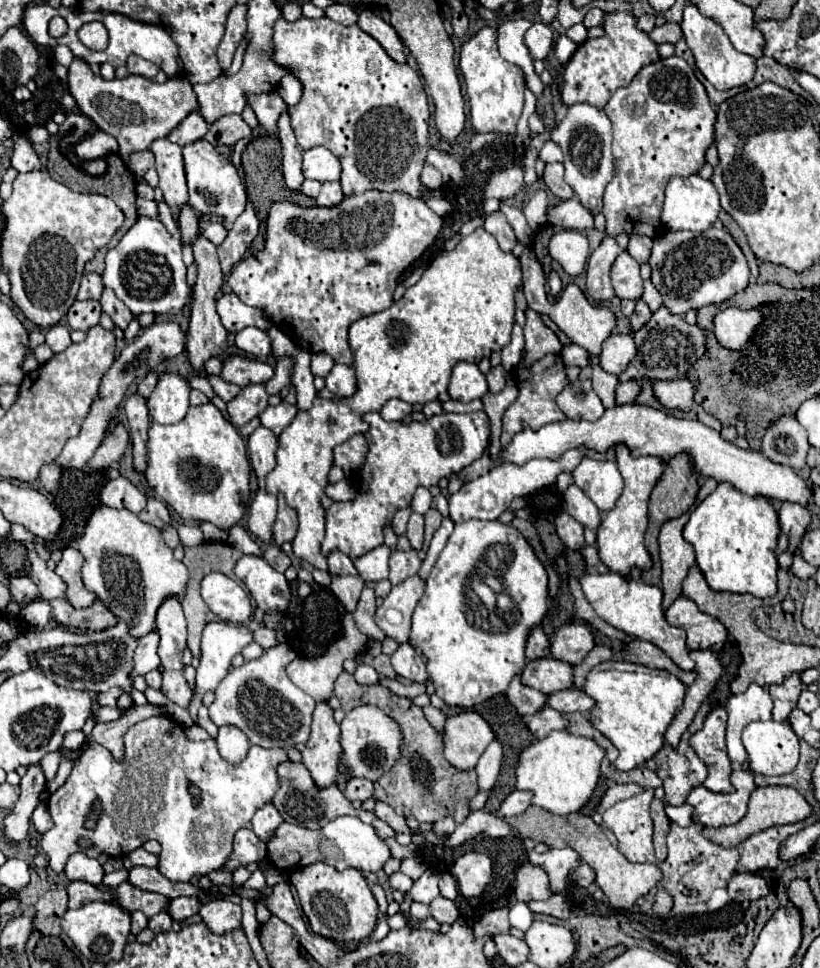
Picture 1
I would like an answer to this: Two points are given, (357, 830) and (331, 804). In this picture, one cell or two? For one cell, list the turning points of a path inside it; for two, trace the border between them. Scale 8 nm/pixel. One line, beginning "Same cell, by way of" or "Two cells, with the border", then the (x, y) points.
Two cells, with the border (284, 822), (292, 823), (297, 827), (321, 830), (327, 823), (334, 821), (337, 817), (353, 816), (372, 825), (375, 828), (376, 834), (384, 840)

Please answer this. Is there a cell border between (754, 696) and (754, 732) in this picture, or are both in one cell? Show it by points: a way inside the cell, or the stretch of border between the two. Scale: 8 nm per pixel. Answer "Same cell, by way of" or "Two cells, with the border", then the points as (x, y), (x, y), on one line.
Two cells, with the border (745, 767), (748, 761), (748, 753), (742, 742), (743, 729), (749, 723), (770, 721), (772, 718)

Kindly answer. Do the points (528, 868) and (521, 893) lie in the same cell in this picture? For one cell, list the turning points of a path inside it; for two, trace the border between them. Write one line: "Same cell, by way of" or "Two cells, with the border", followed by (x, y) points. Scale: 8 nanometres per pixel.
Same cell, by way of (525, 881)

